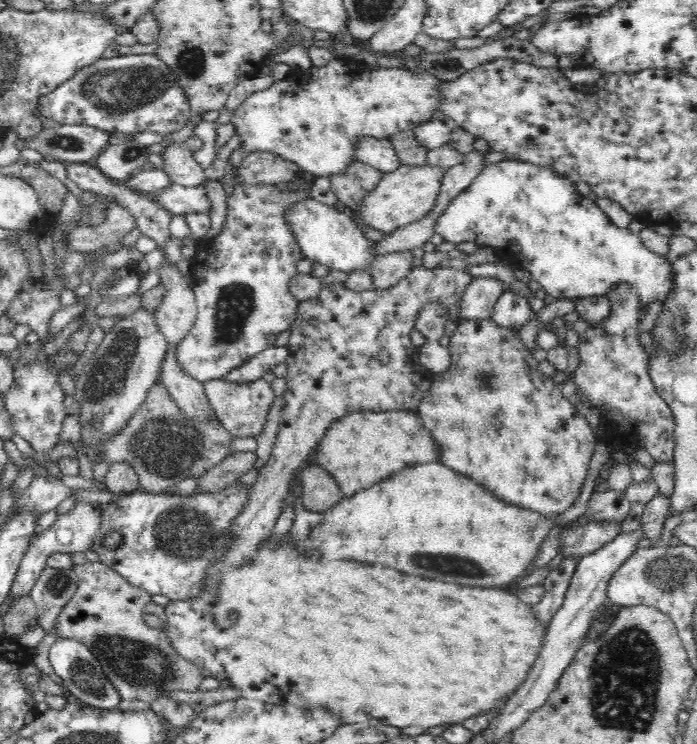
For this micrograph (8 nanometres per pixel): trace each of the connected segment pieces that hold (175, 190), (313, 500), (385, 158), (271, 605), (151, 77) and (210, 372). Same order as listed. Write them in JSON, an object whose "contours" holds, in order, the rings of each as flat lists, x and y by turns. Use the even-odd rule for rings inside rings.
{"contours":[[[170,183,166,188,151,195,173,216,185,214,210,214,212,202,206,197,202,185,187,187,178,183]],[[310,462,300,466,296,472,296,482,302,488,302,502,308,511,324,512,336,506,342,498,337,490,336,482,318,463]],[[360,133,353,138,353,154,358,160,377,168,380,173,392,172,394,167,400,165,388,137]],[[272,527,269,530,269,535,264,537,257,547,247,556,246,560,238,563,238,566,230,566,225,571,221,572,220,578,215,584,215,593,211,602,213,630,215,630,214,639,214,657,224,668,225,685,232,687,240,697,247,699,256,699,262,703,273,705,294,705,311,707,316,705,324,705,334,709,334,713,340,713,347,723,366,723,370,725,390,725,404,728,406,726,422,724,426,728,438,726,442,724,456,724,462,722,466,717,478,712,488,712,488,706,492,706,492,702,496,702,496,698,500,694,504,694,504,690,508,690,508,686,512,686,512,682,522,682,526,676,527,670,531,667,532,662,538,656,540,641,544,636,545,630,537,623,537,620,531,615,529,605,521,601,516,595,507,593,500,587,492,586,470,586,464,583,452,584,452,582,444,582,444,580,436,580,436,578,424,578,418,574,402,574,400,570,392,570,390,566,384,566,380,562,364,562,364,560,350,560,350,558,328,558,324,556,324,551,314,547,308,549,306,543,300,543,292,537,292,527,286,530,286,535,280,540,276,540,276,528]],[[114,54,112,58,99,58,43,98,40,106,46,118,60,125,96,126,132,135,145,130,163,136,178,132,189,115,185,95,155,54]],[[299,180,279,186,239,186,235,183,234,194,227,198,228,215,222,232,216,238,201,243,190,260,193,269,190,283,195,292,197,317,188,336,175,346,173,356,177,368,194,381,205,384,222,379,222,375,232,367,274,346,276,335,295,321,299,303,288,294,287,282,298,273,296,262,303,256,289,234,281,212,288,203,310,195,309,185,298,191]]]}

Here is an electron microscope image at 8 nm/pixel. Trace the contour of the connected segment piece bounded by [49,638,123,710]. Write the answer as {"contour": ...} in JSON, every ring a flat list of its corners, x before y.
{"contour":[[60,638,51,645,49,655,52,670,62,680,63,688,70,699,82,701,99,709,118,709,123,699,118,687,108,677,100,661,85,644]]}

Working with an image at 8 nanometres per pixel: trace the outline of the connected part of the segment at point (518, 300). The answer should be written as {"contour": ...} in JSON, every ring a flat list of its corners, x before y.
{"contour":[[507,290,496,301,488,319,499,328,508,328,515,332,535,317,536,313,530,305,526,297]]}

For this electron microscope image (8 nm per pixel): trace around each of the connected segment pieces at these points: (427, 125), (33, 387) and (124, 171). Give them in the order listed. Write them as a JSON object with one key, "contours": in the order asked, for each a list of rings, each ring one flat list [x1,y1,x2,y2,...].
{"contours":[[[430,118,427,121,419,122,414,128,414,142,421,146,426,153,442,148,449,144,452,138,454,127,438,118]],[[43,359,36,360,28,368,15,366,15,382,7,396,7,412,15,434,28,441,36,452,50,452,59,444,61,424,67,414,64,410,64,392,58,382,58,376,46,371]],[[133,140,111,142,92,160,98,171,110,180,126,181,131,172,146,162,150,152,147,146]]]}

